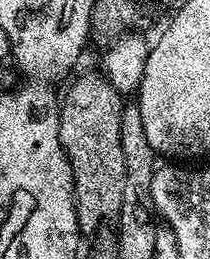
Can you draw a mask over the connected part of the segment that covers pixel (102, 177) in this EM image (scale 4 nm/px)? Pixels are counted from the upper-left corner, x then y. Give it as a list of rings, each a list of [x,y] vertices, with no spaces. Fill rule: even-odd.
[[[103,72],[84,73],[72,86],[68,89],[68,94],[63,94],[62,104],[60,107],[60,142],[64,148],[64,153],[68,157],[70,163],[70,171],[72,172],[72,182],[74,183],[74,203],[76,204],[76,218],[80,224],[81,234],[95,234],[103,221],[111,222],[113,219],[120,216],[120,208],[122,207],[122,191],[126,188],[126,162],[122,160],[122,115],[124,114],[125,98],[116,90],[106,78]]]

